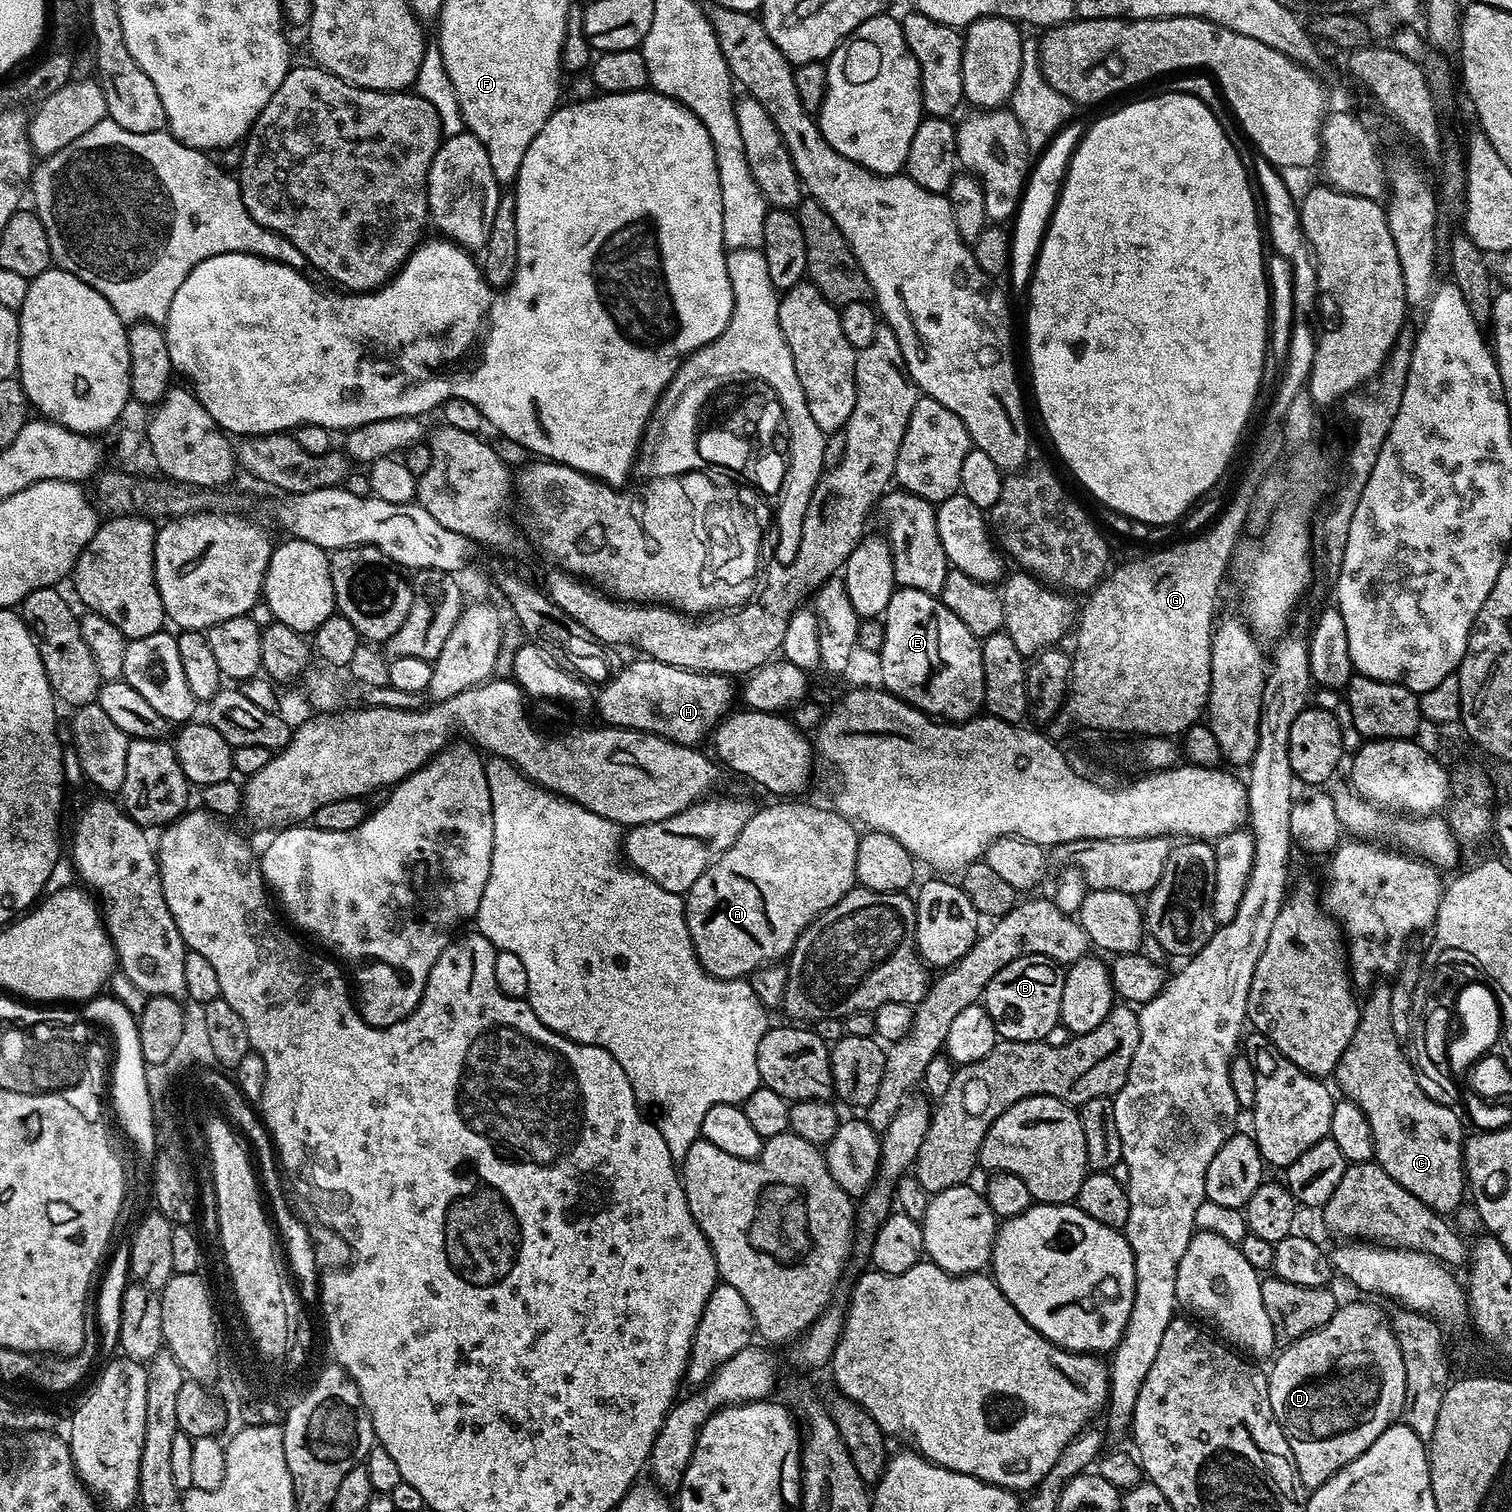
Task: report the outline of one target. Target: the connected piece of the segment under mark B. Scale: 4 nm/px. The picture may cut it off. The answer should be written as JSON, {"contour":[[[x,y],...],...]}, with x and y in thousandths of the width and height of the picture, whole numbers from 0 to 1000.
{"contour":[[[677,632],[668,636],[668,639],[663,639],[663,642],[660,642],[657,647],[655,647],[649,659],[651,667],[653,669],[659,679],[659,686],[661,688],[670,688],[671,689],[692,688],[695,686],[693,685],[701,677],[703,651],[704,647],[702,641],[690,632]]]}

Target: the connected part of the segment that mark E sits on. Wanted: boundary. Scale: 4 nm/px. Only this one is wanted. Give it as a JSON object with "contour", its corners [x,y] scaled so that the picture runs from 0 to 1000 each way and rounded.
{"contour":[[[593,388],[593,392],[589,396],[589,398],[586,401],[583,408],[585,414],[585,424],[581,430],[583,439],[583,448],[585,449],[584,454],[587,457],[595,460],[599,463],[600,466],[603,466],[607,470],[613,471],[614,474],[618,474],[625,478],[634,478],[636,476],[642,476],[646,473],[651,467],[651,444],[649,443],[649,433],[648,432],[649,424],[644,419],[642,419],[642,417],[639,417],[639,414],[636,414],[636,411],[634,411],[632,406],[628,406],[628,403],[626,403],[626,401],[622,397],[621,394],[616,394],[610,390],[602,390],[601,389]]]}

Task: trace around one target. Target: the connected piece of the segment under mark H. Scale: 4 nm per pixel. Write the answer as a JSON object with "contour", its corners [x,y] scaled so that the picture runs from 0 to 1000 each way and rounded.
{"contour":[[[423,436],[417,437],[411,444],[409,442],[396,456],[393,466],[400,479],[421,481],[423,484],[440,487],[446,492],[460,493],[485,470],[484,462],[488,460],[487,453],[487,455],[484,453],[486,452],[485,448],[472,444],[457,444],[448,440],[440,440],[440,438]]]}

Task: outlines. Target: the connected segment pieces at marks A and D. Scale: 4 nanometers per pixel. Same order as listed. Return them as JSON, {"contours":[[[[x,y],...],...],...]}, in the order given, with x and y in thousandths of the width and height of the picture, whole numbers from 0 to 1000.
{"contours":[[[[511,531],[513,532],[504,535],[503,537],[503,535],[498,536],[497,540],[493,544],[493,546],[491,546],[491,552],[488,552],[488,554],[485,554],[485,560],[483,560],[483,562],[478,563],[466,576],[464,581],[462,581],[462,583],[459,583],[459,586],[456,586],[456,589],[452,593],[452,606],[454,607],[454,612],[456,615],[456,620],[458,621],[458,625],[460,629],[462,636],[470,645],[474,646],[476,648],[495,647],[497,646],[501,640],[504,640],[523,633],[524,626],[528,623],[529,618],[544,603],[549,602],[549,599],[552,599],[560,590],[563,590],[564,587],[567,587],[566,571],[567,570],[567,557],[569,556],[569,551],[564,543],[560,542],[559,540],[551,538],[550,536],[548,538],[542,537],[540,534],[521,534],[519,532],[521,531]]],[[[899,860],[896,860],[895,862],[887,862],[884,866],[882,872],[880,872],[877,877],[858,885],[854,889],[849,890],[841,901],[841,905],[838,905],[840,930],[843,933],[843,938],[845,943],[848,943],[848,948],[851,948],[851,954],[853,954],[853,962],[856,962],[856,970],[863,985],[867,985],[876,981],[883,974],[888,972],[888,970],[890,970],[894,966],[898,964],[898,962],[903,960],[906,954],[911,951],[911,948],[914,948],[920,942],[927,938],[930,927],[930,901],[927,899],[927,893],[925,889],[925,885],[921,882],[919,871],[917,868],[915,870],[915,866],[910,862],[901,862]]]]}

